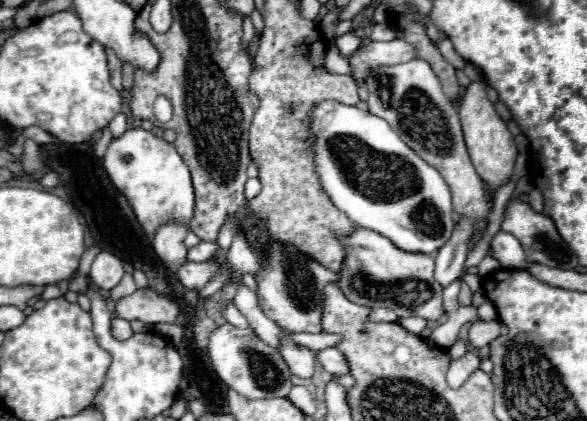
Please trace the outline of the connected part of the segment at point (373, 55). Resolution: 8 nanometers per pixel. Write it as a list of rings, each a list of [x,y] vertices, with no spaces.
[[[390,40],[390,42],[366,42],[356,52],[348,56],[348,64],[352,68],[352,78],[356,82],[364,82],[372,68],[402,64],[416,58],[414,48],[404,40]]]

